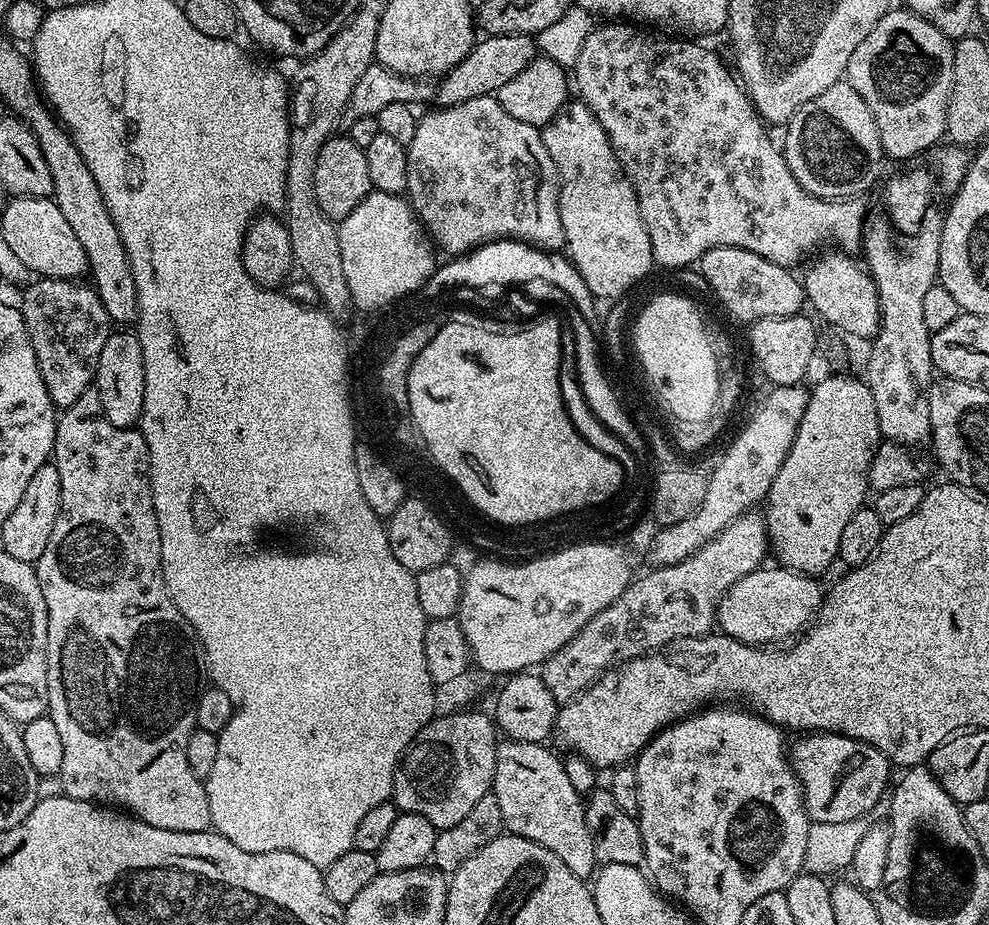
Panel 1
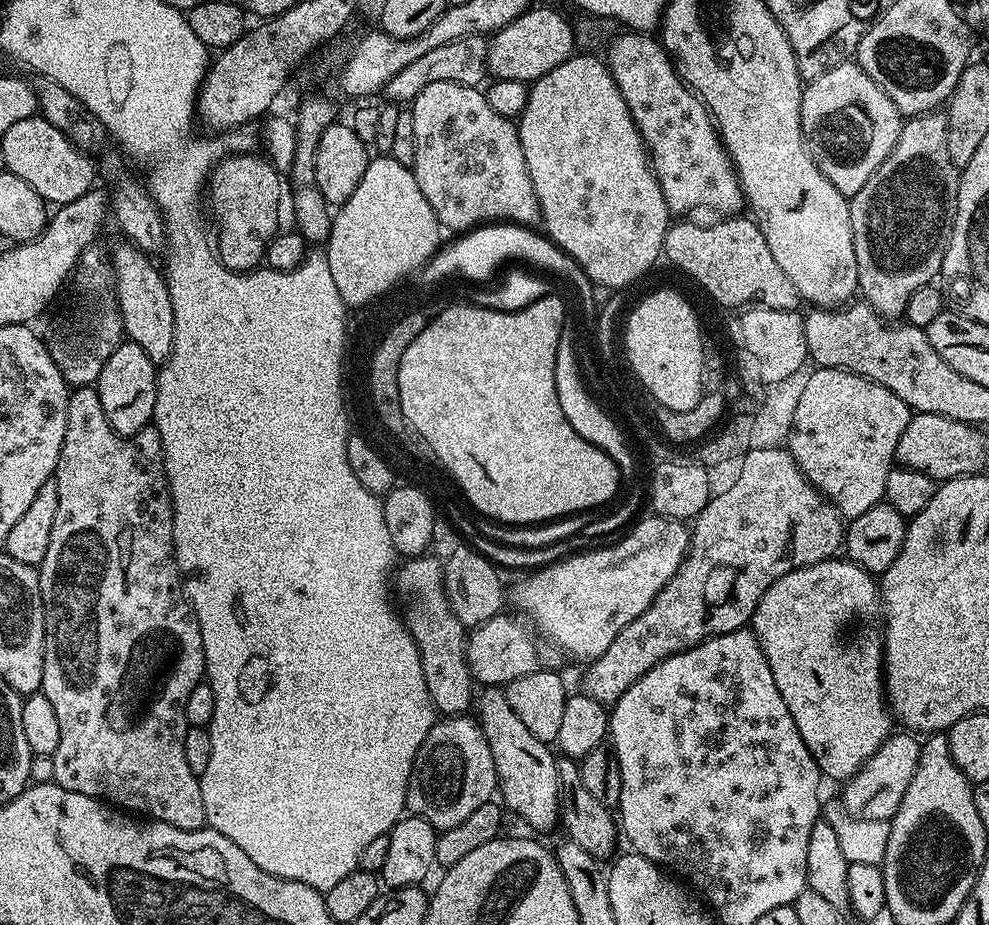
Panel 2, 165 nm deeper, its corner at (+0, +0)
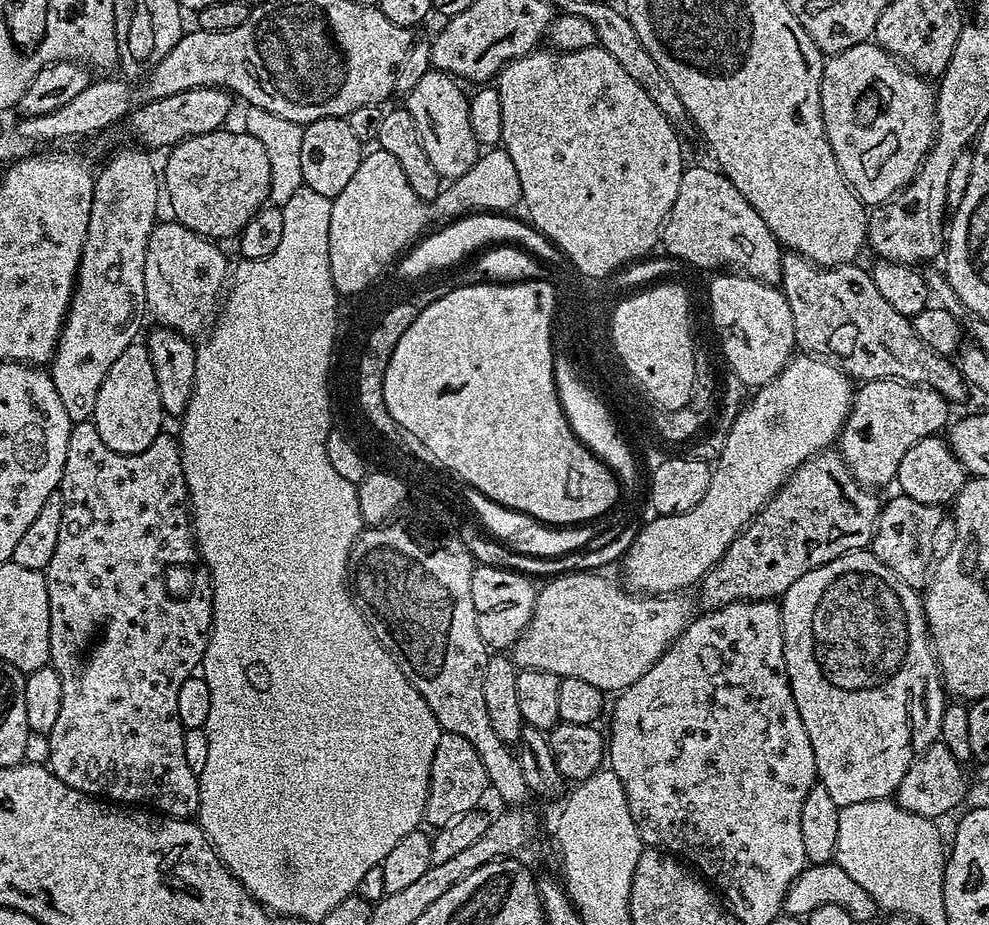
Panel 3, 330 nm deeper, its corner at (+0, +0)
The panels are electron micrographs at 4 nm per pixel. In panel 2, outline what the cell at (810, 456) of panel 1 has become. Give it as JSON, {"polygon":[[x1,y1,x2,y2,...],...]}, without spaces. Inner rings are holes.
{"polygon":[[817,367,809,371,795,396,797,409,794,410,791,435,786,440,786,447,794,462,798,462,809,482,840,509,841,516,851,518,866,514,870,506,884,500,886,478,894,467,898,440,912,421,912,409,906,406,906,402,902,402,902,398,898,398,898,394,886,390,886,386,868,380,865,376,844,372,841,368]]}

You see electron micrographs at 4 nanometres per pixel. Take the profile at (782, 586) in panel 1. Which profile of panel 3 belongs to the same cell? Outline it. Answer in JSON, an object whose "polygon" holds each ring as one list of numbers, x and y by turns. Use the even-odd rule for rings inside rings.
{"polygon":[[871,551,848,552,844,556,834,558,814,570,810,574,802,574,790,590,786,590,778,600,782,614,782,642,786,658,786,674,790,678,790,690,794,694,794,706,798,706,798,714,802,714,802,726,806,726,806,738,810,738,810,746,814,750,814,766,818,782,830,790,836,805,843,809,855,804,875,804,889,799,899,788,902,778,906,778,906,770,910,770,914,753,925,752,940,738,942,714,946,703,944,682,940,679,940,667,936,661,936,651,932,649,932,640,928,636,928,623,924,617,922,596,913,585,902,582,898,574,894,574]]}

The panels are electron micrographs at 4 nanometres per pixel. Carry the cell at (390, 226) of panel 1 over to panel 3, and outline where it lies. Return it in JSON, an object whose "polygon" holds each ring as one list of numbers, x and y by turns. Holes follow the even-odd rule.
{"polygon":[[500,146,489,147,485,152,488,152,485,156,484,153,477,155,475,166,470,170,466,170,466,174,462,174,457,180,451,181,447,186,441,187,440,192,431,203,422,198,418,198,418,194,414,194,414,190,410,190,410,182,406,182,406,174,402,174,402,166,398,166,396,159,394,159,392,155,386,154,386,150,377,147,369,156,367,153,367,155,361,159,358,170,354,170,354,178,350,178,350,182,343,188,342,194,338,194,332,200,332,209,330,210,330,278,334,282,337,293,339,293,341,297,355,297,357,288,360,288,360,285,364,285,365,281,368,281,369,277,373,276,373,273,376,273,377,269,380,268,380,265,388,260,393,252,396,252,396,249,404,252,405,250,412,248,412,246,425,235,426,229,428,228,426,227,427,224,430,223,435,216,440,219,440,222,449,222,467,216,469,213,503,213,513,211,512,208,516,205,519,207,524,196,522,194,521,182,518,177,518,170,515,169,514,162,511,161,508,152]]}

